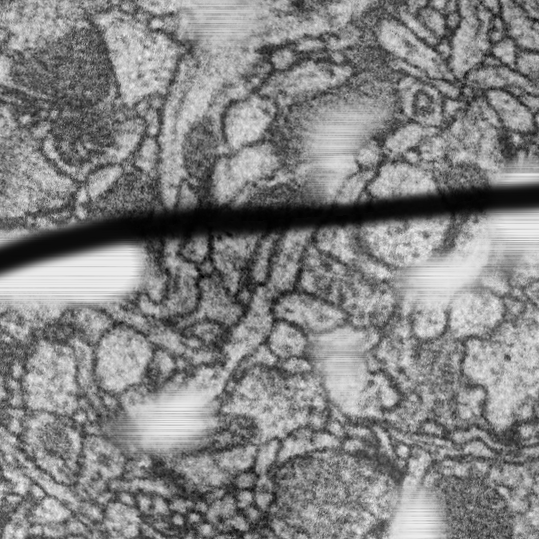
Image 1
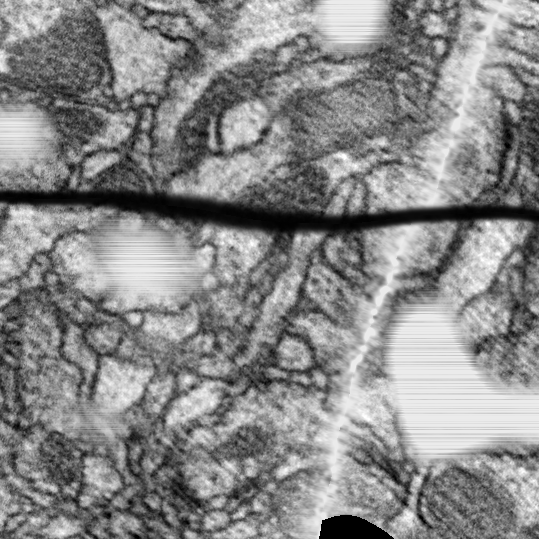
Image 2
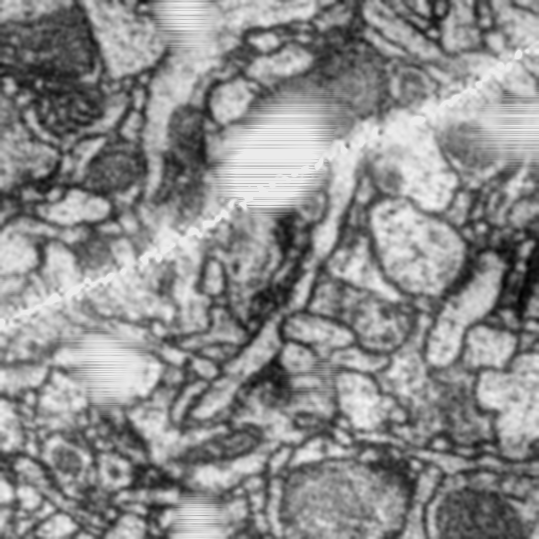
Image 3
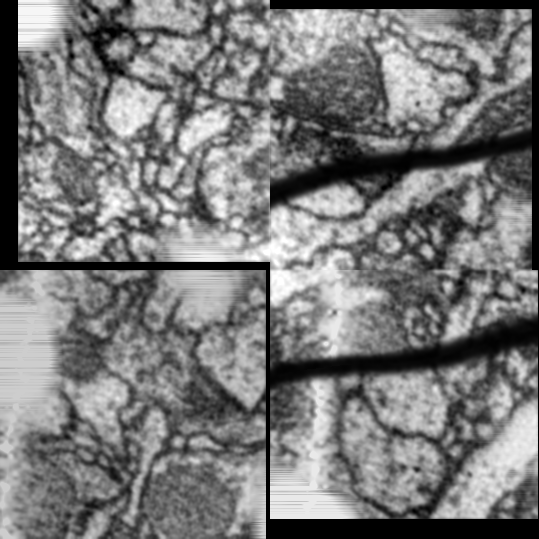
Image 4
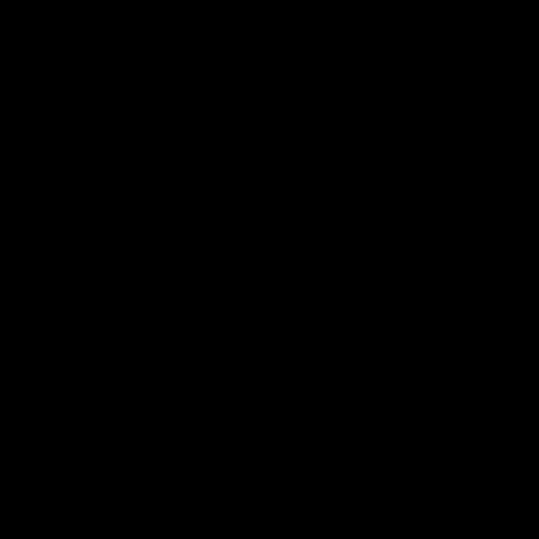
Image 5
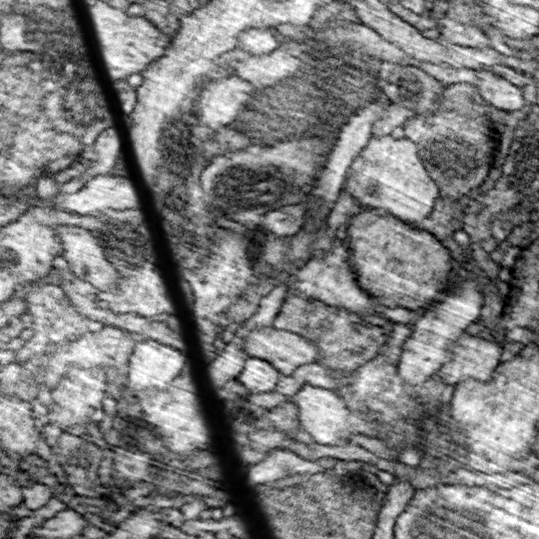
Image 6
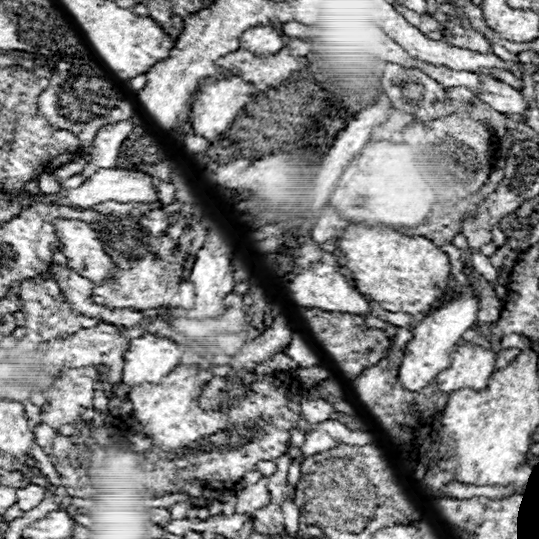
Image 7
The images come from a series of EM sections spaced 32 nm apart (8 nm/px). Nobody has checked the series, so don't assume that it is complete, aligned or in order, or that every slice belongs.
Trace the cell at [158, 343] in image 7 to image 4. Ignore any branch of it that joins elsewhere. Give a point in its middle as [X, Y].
[131, 104]

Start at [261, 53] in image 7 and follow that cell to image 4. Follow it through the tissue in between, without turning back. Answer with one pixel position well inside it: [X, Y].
[299, 306]

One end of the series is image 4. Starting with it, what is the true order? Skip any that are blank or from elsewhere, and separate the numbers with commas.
4, 2, 1, 3, 6, 7

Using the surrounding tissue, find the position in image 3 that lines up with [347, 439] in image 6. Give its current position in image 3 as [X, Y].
[378, 424]

